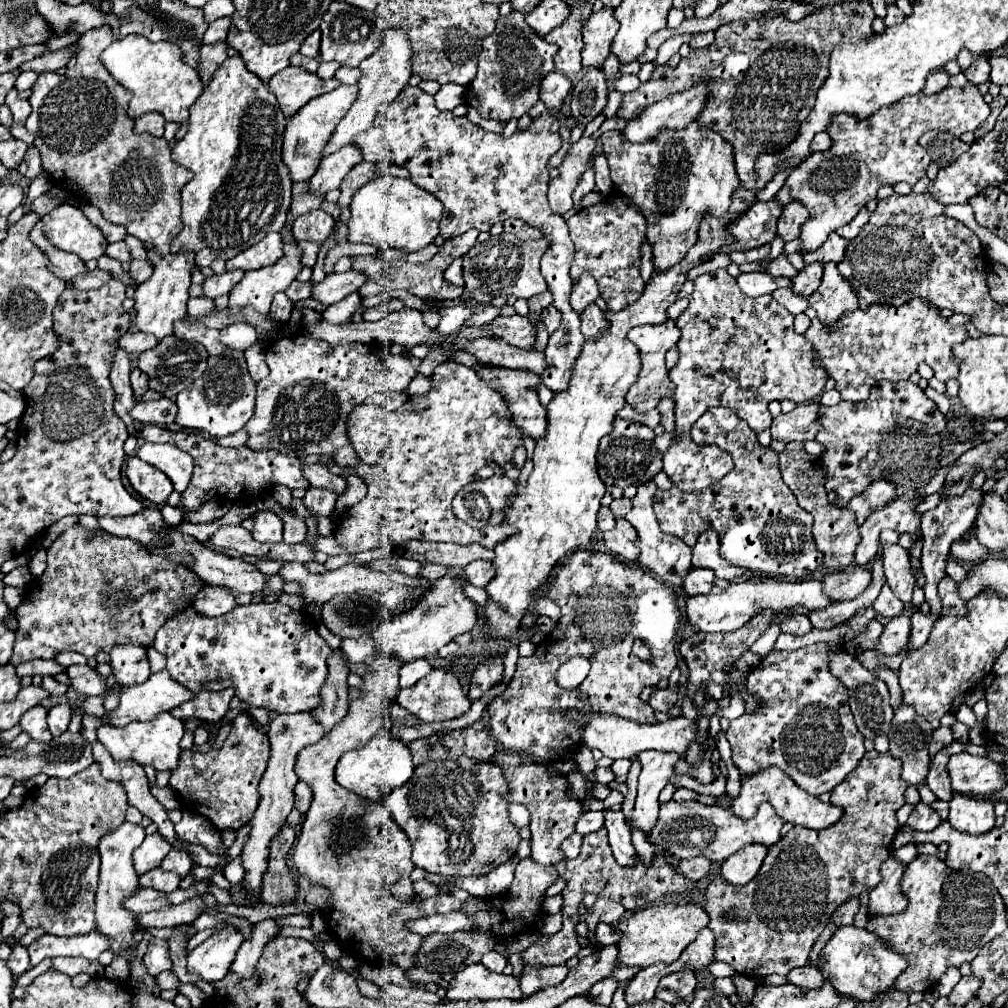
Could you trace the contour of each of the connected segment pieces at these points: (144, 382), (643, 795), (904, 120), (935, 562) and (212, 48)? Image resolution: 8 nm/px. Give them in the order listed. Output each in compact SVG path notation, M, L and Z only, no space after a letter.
M136 367L136 369L132 369L132 373L130 373L130 381L132 381L134 397L140 399L140 397L148 391L148 375Z
M644 751L636 755L636 759L642 765L638 779L638 797L632 815L626 819L626 823L632 829L650 831L658 815L658 793L666 787L668 777L674 775L672 769L678 759L676 755L664 755L660 751Z
M968 83L966 87L946 87L944 91L936 95L908 95L900 99L900 103L894 103L892 107L882 107L872 119L866 119L864 123L856 123L856 119L848 119L848 115L836 115L836 127L832 127L830 137L834 139L832 149L812 153L800 167L796 167L784 181L784 185L790 189L790 197L794 201L800 201L810 217L800 227L800 253L816 251L832 231L838 227L850 223L858 211L876 197L876 191L880 185L896 185L900 181L906 181L914 185L918 179L926 177L926 169L930 165L928 153L918 145L918 139L928 129L944 129L959 137L962 133L973 132L986 117L990 115L990 107L984 103L982 95L978 93L976 85Z
M968 489L962 497L948 497L944 499L938 507L922 513L920 517L920 531L922 531L922 571L926 575L926 601L932 609L932 615L936 615L936 619L940 617L940 599L936 599L936 583L946 575L946 557L950 553L950 545L962 537L962 533L976 521L976 513L978 513L978 503L980 503L982 491L980 489Z
M220 41L220 43L214 43L214 45L202 45L202 49L200 49L200 67L198 67L202 85L210 83L210 79L216 73L216 69L228 57L226 51L228 51L228 43L226 41Z

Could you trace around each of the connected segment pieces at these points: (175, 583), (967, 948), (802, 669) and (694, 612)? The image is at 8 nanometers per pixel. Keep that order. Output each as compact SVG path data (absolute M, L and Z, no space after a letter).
M74 525L70 529L66 529L62 535L58 535L58 539L48 547L48 567L46 571L42 573L42 577L38 577L32 587L26 589L24 593L24 599L22 603L18 605L18 609L14 611L16 613L16 619L18 619L18 631L16 631L16 645L14 645L14 655L10 659L12 665L20 665L24 661L30 661L30 659L54 659L60 651L76 651L76 653L82 653L84 657L96 657L98 651L104 651L104 653L110 653L110 649L114 645L140 645L140 647L152 647L154 643L154 635L156 631L172 617L176 615L182 607L188 607L186 599L190 595L196 595L200 589L204 587L204 581L200 577L196 577L188 567L180 565L180 563L174 563L174 561L168 561L166 557L160 557L160 555L152 555L148 553L144 547L140 547L140 543L132 543L132 539L116 539L114 535L108 535L106 531L102 529L96 529L94 533L90 533L86 527L82 525Z
M918 855L912 863L908 863L902 879L902 891L908 897L906 911L888 917L872 917L866 929L874 933L886 947L908 959L908 969L894 983L894 989L900 989L904 993L922 993L932 989L948 971L948 967L960 967L962 963L970 963L990 939L1006 929L1006 905L1000 893L992 887L990 879L984 873L974 873L970 869L954 871L936 855Z
M816 643L796 651L772 651L760 667L750 671L746 685L748 691L754 691L754 695L760 697L760 711L756 711L756 715L742 715L730 721L726 731L726 739L732 745L732 761L744 779L774 765L790 775L798 787L818 797L822 793L830 793L838 783L842 783L862 759L866 751L864 739L850 713L848 691L844 691L844 685L828 671L826 659L828 651L834 647L836 645L832 643Z
M768 577L762 581L738 581L738 583L732 583L728 589L712 587L712 591L706 595L688 597L686 613L688 613L688 621L696 627L696 631L716 633L716 631L736 631L764 609L770 609L772 613L782 615L788 609L804 607L812 613L812 611L826 609L832 603L836 603L836 601L822 591L822 581L818 581L818 579L790 583L790 581L780 581L780 579Z

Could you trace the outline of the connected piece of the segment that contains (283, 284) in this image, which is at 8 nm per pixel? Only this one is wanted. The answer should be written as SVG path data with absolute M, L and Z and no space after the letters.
M288 241L282 249L284 255L278 263L246 273L244 279L230 291L230 307L236 323L240 323L240 315L236 315L236 311L240 311L244 305L252 305L256 311L268 313L274 293L284 291L300 273L302 249L298 243Z

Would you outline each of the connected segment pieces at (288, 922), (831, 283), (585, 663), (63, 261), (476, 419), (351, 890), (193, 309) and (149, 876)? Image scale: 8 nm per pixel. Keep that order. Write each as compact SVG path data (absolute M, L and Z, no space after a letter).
M304 914L290 915L276 918L275 921L280 926L292 926L297 928L311 928L312 917Z
M824 263L824 277L818 291L808 299L810 307L818 313L824 325L832 325L844 311L854 311L858 307L856 295L850 283L840 275L836 263Z
M572 657L566 661L564 669L556 671L556 685L562 689L576 689L586 679L590 671L590 661L584 657Z
M36 223L34 229L30 231L30 241L48 257L48 269L64 279L64 281L72 281L76 275L84 273L86 271L86 265L80 261L78 255L72 255L72 253L66 253L58 247L54 247L46 237L44 237L44 231L42 231L42 223Z
M454 361L438 365L432 373L430 391L424 395L412 395L396 411L386 411L376 405L370 405L370 409L368 405L358 405L348 417L348 437L360 461L354 467L344 467L344 477L358 475L368 487L368 495L346 511L334 531L338 545L348 553L360 553L376 547L390 551L412 539L450 541L458 545L480 543L486 549L494 549L498 543L506 541L518 531L514 525L506 523L498 527L472 529L464 521L456 519L456 515L452 515L450 503L456 491L474 481L474 471L486 465L494 449L498 449L498 465L506 465L512 459L516 445L522 445L522 433L510 421L502 395L488 387L474 369Z
M376 651L374 659L366 667L368 667L368 671L362 677L362 683L358 687L360 697L350 701L346 717L340 723L336 723L336 727L332 727L332 731L326 733L318 743L304 747L296 757L296 775L300 781L306 781L308 787L312 789L312 805L306 813L300 837L296 841L296 849L292 851L292 861L294 861L298 875L306 875L312 885L322 885L332 891L332 901L326 907L324 915L328 919L332 933L338 935L338 943L342 945L344 951L348 951L352 955L362 955L376 964L388 962L394 963L402 969L412 969L412 967L416 967L414 959L416 959L416 951L420 947L422 937L406 931L404 921L418 919L418 917L432 915L432 913L456 911L460 907L460 901L450 895L426 899L420 903L396 901L388 893L388 887L394 881L408 877L412 871L412 861L410 861L412 849L410 849L408 837L404 835L404 831L400 831L400 827L396 827L396 821L392 819L392 813L388 811L388 807L384 803L368 803L366 799L358 799L358 795L346 791L344 787L340 787L334 781L334 767L336 767L338 759L342 757L342 753L364 747L384 727L384 723L390 719L392 701L396 699L396 695L400 691L398 669L402 667L402 661L396 659L396 655Z
M203 296L200 298L190 298L187 303L187 313L192 316L202 317L209 315L214 307L214 302L211 299Z
M160 867L140 875L140 887L150 887L156 891L172 893L174 889L178 889L178 885L180 885L180 879L176 879L176 875L172 875L170 871L162 871Z

